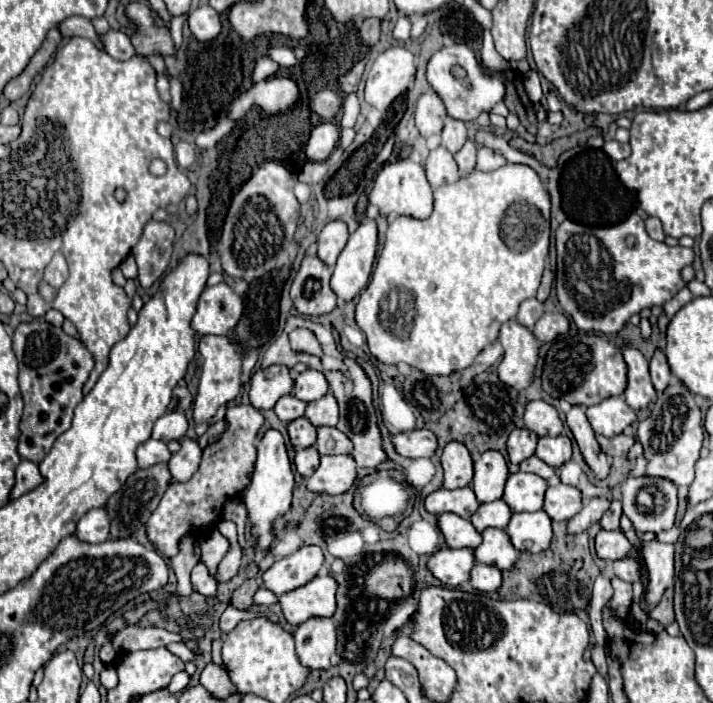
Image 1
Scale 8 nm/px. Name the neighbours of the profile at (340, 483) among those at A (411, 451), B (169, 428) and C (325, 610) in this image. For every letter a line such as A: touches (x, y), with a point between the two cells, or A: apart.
A: apart
B: apart
C: apart

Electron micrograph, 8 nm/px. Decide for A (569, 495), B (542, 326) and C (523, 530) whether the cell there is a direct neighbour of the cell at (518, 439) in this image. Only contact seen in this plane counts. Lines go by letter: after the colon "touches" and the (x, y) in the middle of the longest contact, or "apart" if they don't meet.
A: apart
B: apart
C: apart

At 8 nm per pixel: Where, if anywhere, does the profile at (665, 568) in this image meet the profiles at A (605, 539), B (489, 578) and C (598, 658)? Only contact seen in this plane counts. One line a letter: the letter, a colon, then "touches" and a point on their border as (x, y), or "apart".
A: touches (631, 542)
B: apart
C: apart

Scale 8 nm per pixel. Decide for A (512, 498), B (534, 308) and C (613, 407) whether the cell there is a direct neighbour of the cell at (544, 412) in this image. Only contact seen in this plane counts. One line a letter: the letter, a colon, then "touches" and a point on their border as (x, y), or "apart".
A: apart
B: apart
C: apart

